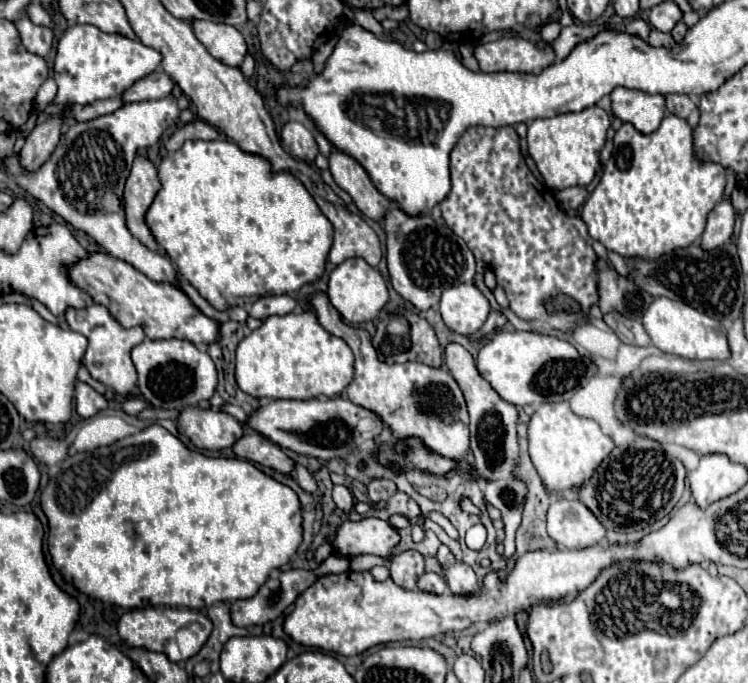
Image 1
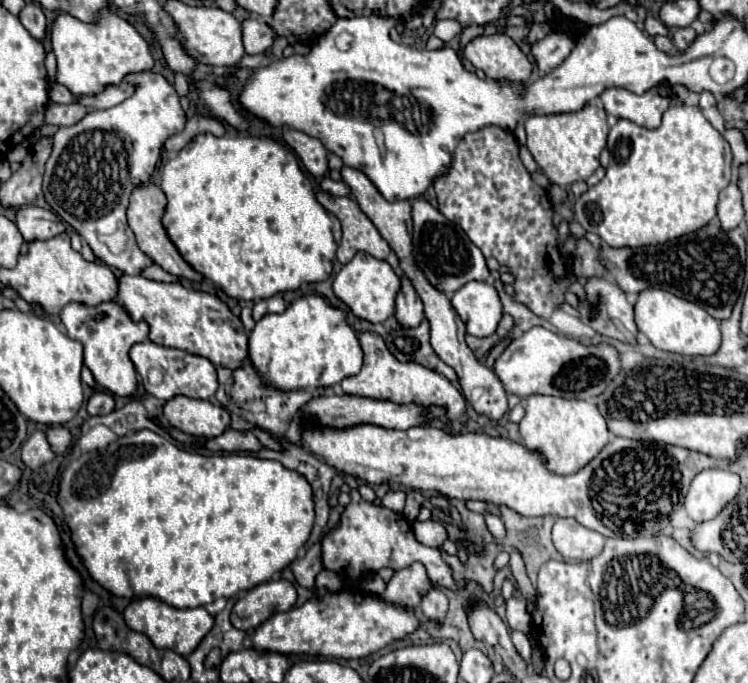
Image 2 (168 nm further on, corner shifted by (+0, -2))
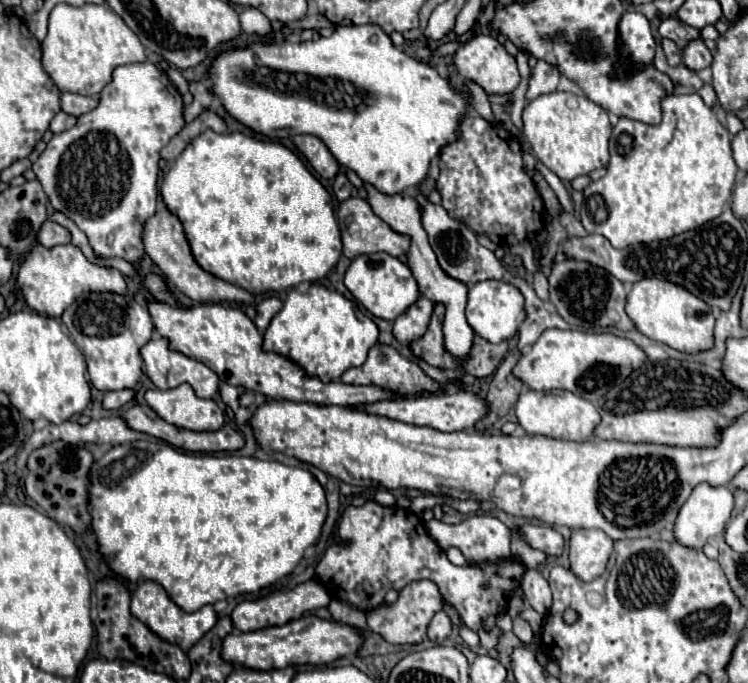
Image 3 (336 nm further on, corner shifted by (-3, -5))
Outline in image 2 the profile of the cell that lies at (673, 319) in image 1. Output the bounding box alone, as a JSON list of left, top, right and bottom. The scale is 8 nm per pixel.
[635,290,721,356]

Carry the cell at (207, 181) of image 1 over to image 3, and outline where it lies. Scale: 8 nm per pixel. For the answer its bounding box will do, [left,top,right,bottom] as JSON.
[160,131,342,295]

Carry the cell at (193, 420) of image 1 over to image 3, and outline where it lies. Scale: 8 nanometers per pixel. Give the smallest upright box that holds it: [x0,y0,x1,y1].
[146,383,224,431]

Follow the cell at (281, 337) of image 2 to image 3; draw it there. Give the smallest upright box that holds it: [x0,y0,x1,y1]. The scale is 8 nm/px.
[264,285,378,383]

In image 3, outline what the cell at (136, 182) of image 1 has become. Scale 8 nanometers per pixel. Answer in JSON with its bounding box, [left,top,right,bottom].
[144,209,254,303]

